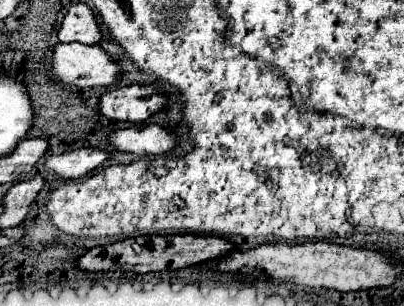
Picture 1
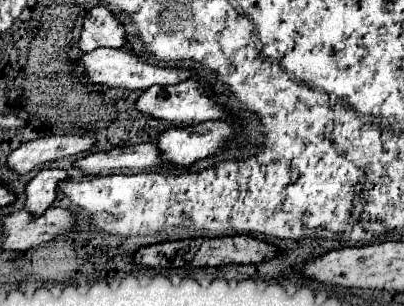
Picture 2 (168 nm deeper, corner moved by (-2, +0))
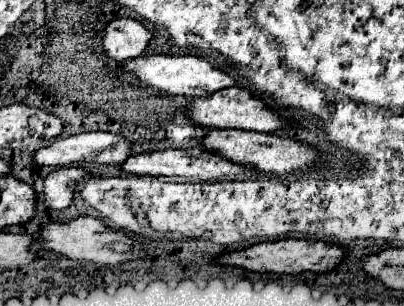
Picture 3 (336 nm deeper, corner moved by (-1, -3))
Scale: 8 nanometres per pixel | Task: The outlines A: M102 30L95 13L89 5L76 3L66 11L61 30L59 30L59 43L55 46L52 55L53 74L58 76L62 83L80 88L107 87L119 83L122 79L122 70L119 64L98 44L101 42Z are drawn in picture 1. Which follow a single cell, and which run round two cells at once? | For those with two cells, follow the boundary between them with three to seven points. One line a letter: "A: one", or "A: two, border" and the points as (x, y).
A: two, border (59, 42), (78, 42), (97, 44)

